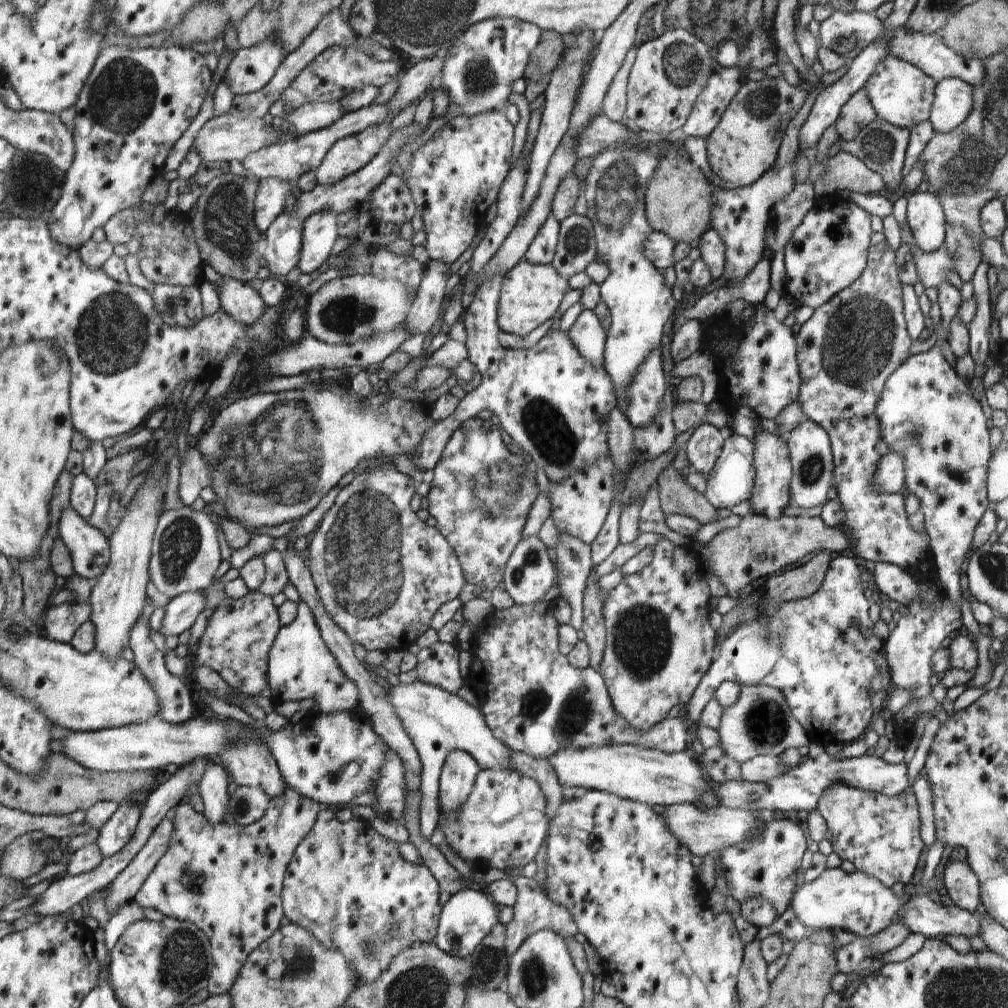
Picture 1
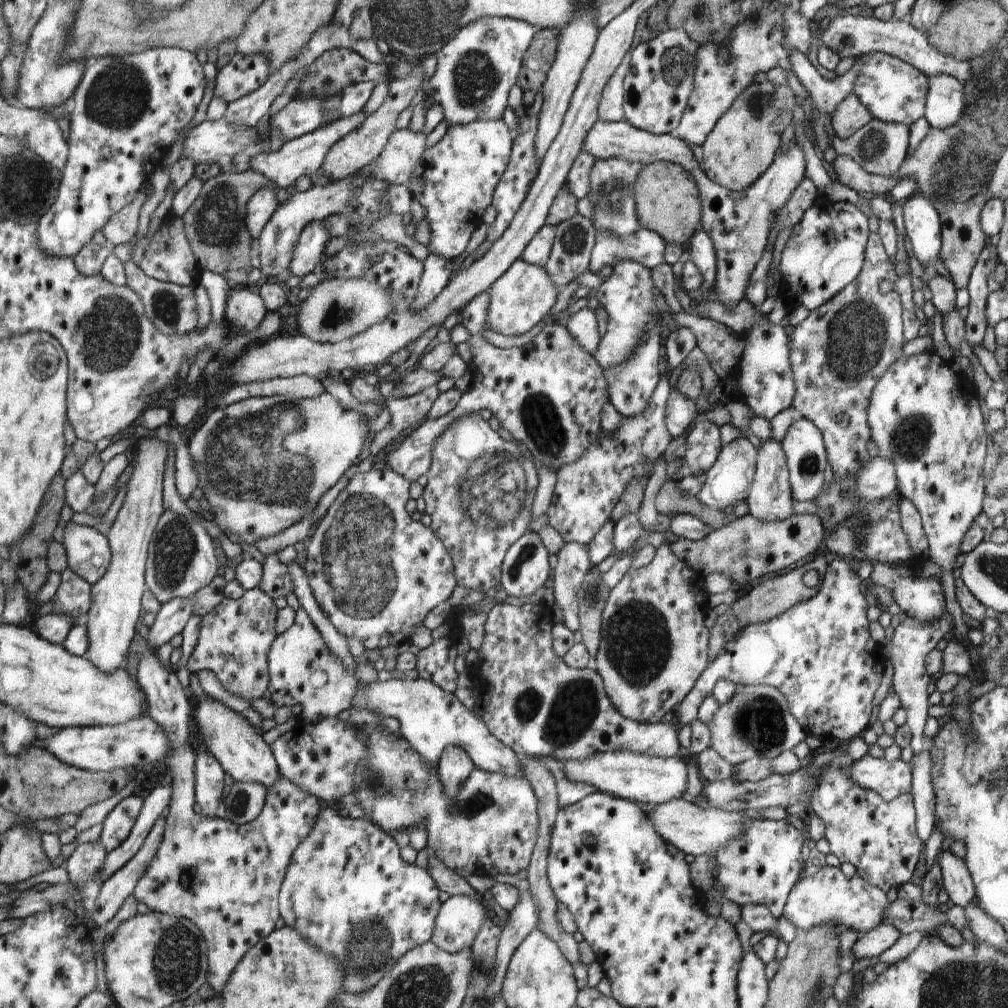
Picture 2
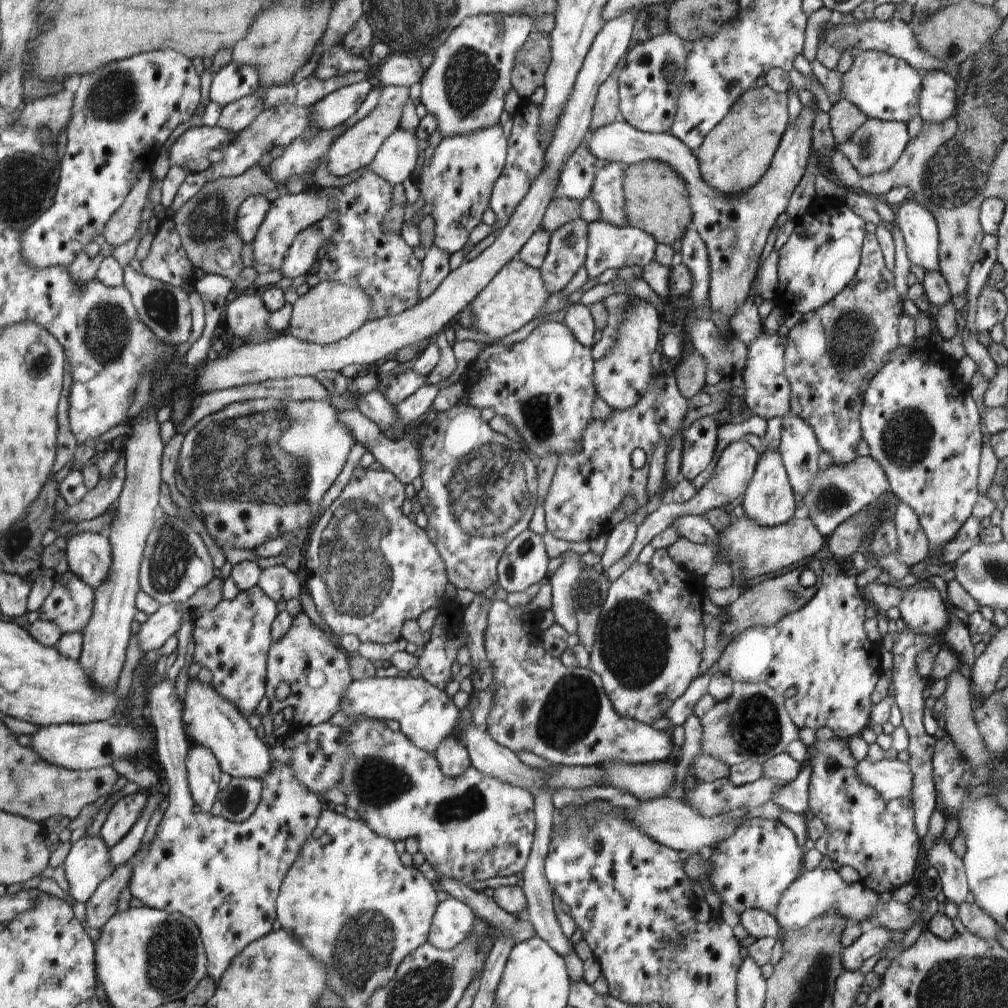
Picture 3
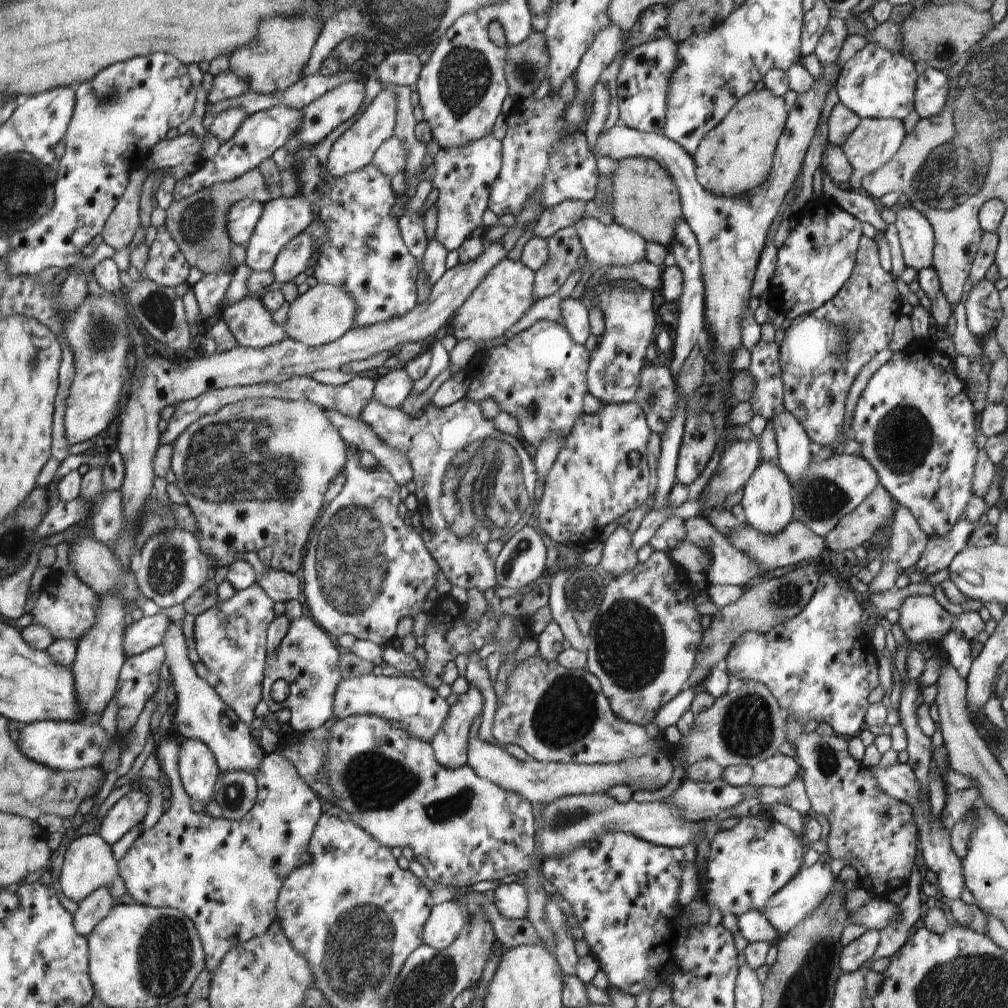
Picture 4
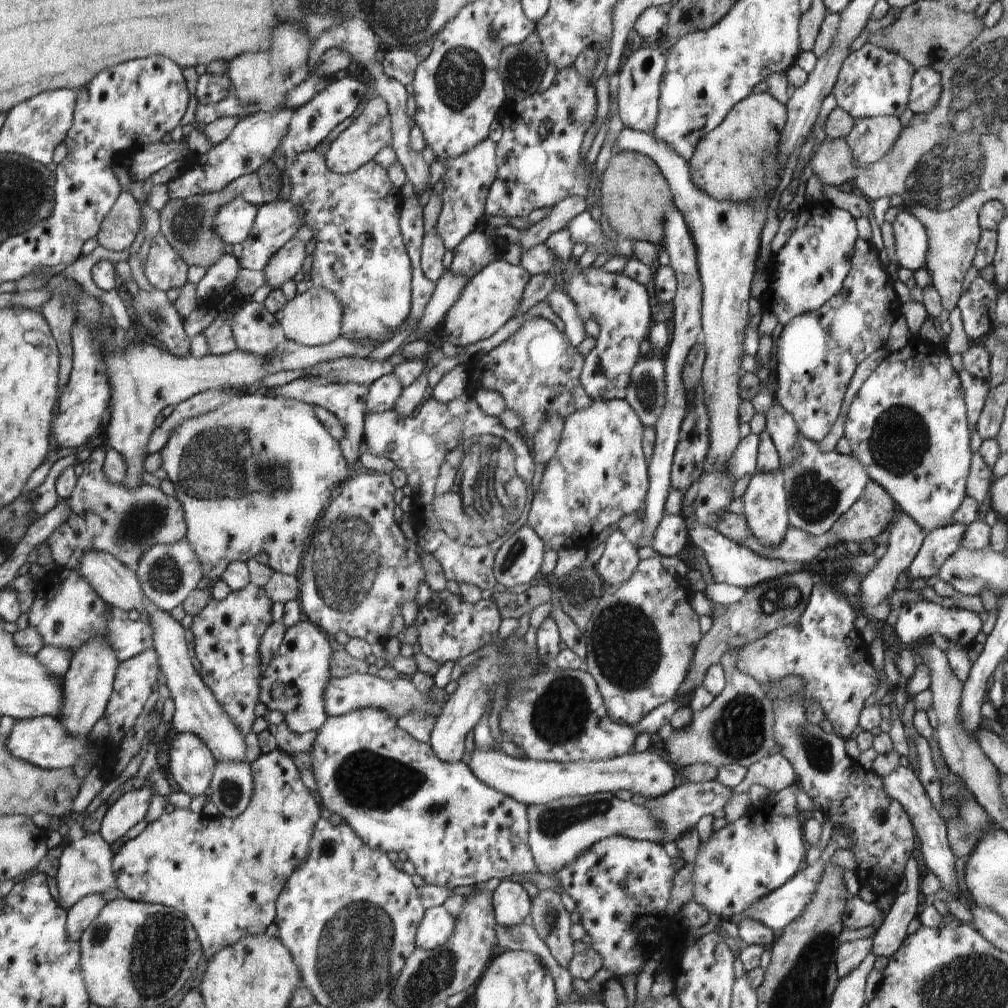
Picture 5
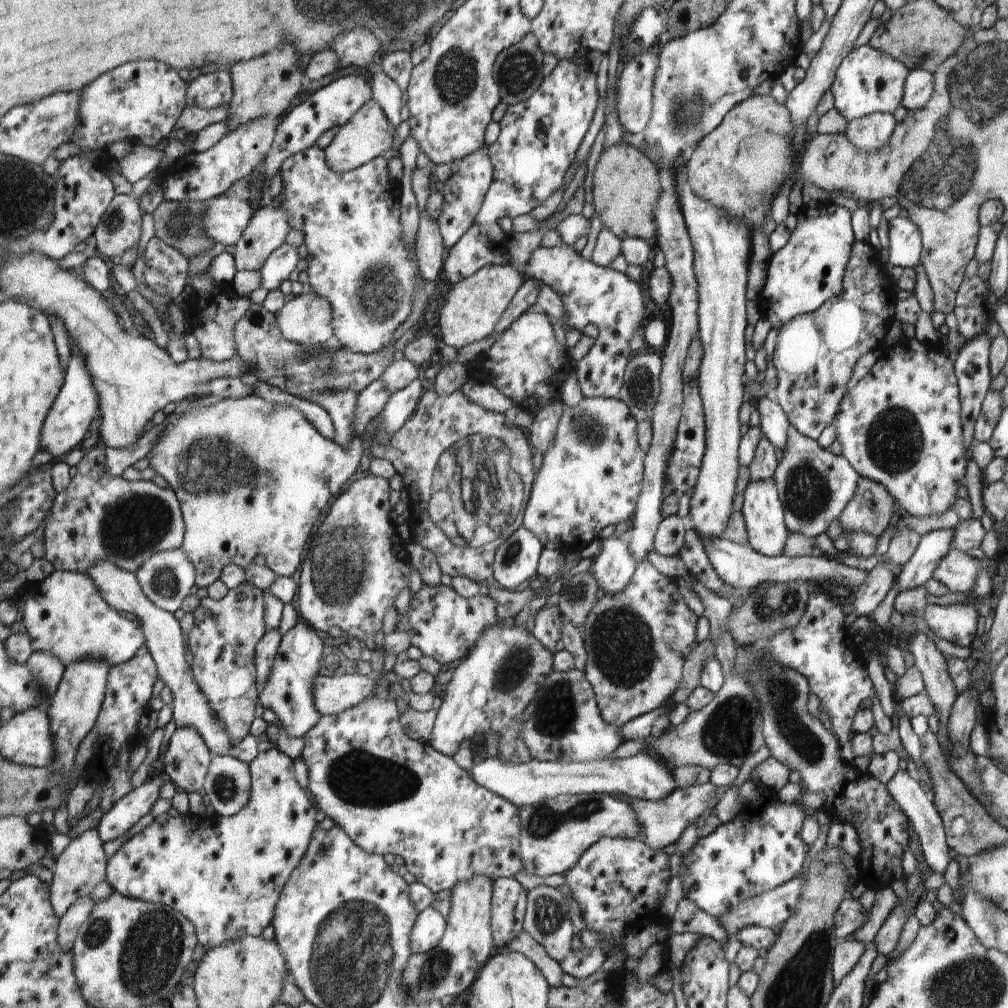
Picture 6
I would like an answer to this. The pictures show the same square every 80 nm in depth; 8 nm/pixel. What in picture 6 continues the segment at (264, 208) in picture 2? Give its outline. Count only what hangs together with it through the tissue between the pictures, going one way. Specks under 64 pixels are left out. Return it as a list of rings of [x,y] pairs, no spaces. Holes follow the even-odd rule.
[[[225,194],[208,201],[206,233],[214,245],[224,244],[228,249],[236,246],[256,214],[248,201],[236,195]]]

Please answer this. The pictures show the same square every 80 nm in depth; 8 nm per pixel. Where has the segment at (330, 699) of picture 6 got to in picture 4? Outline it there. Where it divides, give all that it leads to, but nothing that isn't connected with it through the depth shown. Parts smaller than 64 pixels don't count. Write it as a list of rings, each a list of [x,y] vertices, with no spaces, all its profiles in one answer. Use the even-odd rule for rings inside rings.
[[[360,675],[342,679],[337,688],[337,702],[334,703],[334,716],[338,719],[350,715],[376,715],[386,720],[398,720],[406,732],[416,738],[430,742],[441,727],[449,711],[446,699],[440,697],[436,689],[410,676],[387,677],[384,675]]]

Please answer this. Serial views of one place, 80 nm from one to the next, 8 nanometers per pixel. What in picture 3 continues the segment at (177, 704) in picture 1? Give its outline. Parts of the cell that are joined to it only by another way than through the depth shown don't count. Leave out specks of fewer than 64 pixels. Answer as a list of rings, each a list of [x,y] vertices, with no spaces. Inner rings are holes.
[[[158,678],[156,680],[148,680],[148,690],[147,704],[150,707],[150,717],[147,722],[151,725],[154,731],[155,738],[155,751],[158,754],[158,760],[166,772],[168,779],[169,792],[166,795],[168,800],[168,809],[166,812],[162,813],[161,821],[159,822],[156,834],[151,840],[151,843],[147,847],[141,847],[136,851],[136,854],[131,856],[131,859],[127,862],[131,866],[131,877],[129,880],[129,886],[131,896],[138,898],[145,907],[160,909],[166,912],[179,912],[184,916],[190,917],[190,920],[194,921],[194,924],[198,925],[201,931],[202,940],[205,941],[206,956],[209,956],[209,976],[212,978],[216,984],[221,979],[222,974],[232,958],[236,956],[243,948],[246,948],[253,940],[257,938],[262,938],[269,934],[272,930],[272,922],[276,920],[276,909],[274,908],[274,900],[278,896],[278,888],[282,884],[286,872],[292,866],[292,863],[298,858],[298,853],[300,849],[304,846],[305,842],[312,836],[312,832],[317,825],[318,816],[320,816],[320,800],[316,793],[312,792],[306,785],[303,785],[301,781],[297,779],[296,774],[293,772],[293,768],[282,761],[273,759],[270,770],[266,774],[265,778],[261,780],[262,792],[261,801],[258,803],[256,810],[253,812],[252,816],[248,817],[244,822],[234,823],[227,821],[222,815],[217,817],[210,814],[196,814],[192,811],[194,805],[192,793],[190,792],[188,772],[186,768],[186,759],[188,759],[189,746],[191,744],[190,738],[185,732],[185,727],[182,722],[183,713],[183,703],[178,702],[176,695],[175,684],[168,682],[166,679],[161,682]]]

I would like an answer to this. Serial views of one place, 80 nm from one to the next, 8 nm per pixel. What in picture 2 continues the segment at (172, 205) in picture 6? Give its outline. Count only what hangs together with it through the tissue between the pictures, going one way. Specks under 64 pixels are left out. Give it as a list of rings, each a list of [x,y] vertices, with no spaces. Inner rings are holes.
[[[250,168],[241,173],[220,172],[220,174],[202,183],[203,185],[200,187],[196,200],[180,217],[183,220],[188,244],[191,246],[193,255],[196,257],[202,271],[209,270],[210,272],[221,274],[226,278],[232,289],[247,286],[248,273],[252,269],[250,265],[250,243],[252,237],[249,235],[248,226],[245,224],[245,219],[247,218],[246,208],[252,196],[263,186],[270,185],[271,180],[269,177]]]

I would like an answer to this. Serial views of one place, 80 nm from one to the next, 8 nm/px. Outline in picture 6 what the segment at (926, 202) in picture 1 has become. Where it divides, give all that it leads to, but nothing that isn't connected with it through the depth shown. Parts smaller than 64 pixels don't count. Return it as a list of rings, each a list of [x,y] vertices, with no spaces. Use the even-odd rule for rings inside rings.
[[[903,213],[889,222],[889,230],[890,252],[886,262],[903,269],[917,267],[923,251],[921,229]]]

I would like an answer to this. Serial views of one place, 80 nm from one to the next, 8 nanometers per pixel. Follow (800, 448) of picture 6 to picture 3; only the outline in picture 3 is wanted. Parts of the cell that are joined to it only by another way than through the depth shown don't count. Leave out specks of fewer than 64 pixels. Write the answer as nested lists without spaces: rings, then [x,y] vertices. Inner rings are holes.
[[[870,455],[857,456],[846,464],[832,463],[826,470],[817,472],[812,487],[799,497],[802,507],[795,508],[793,518],[809,518],[824,538],[829,537],[845,520],[868,508],[880,495],[888,494],[889,480],[885,470]]]

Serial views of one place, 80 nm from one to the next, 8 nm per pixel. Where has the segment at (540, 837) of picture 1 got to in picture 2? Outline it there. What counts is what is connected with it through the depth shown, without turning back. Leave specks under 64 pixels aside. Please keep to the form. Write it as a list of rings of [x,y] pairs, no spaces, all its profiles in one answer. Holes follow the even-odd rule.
[[[373,725],[361,727],[361,732],[368,740],[369,759],[358,763],[356,767],[356,805],[373,820],[384,832],[407,832],[408,829],[423,827],[427,832],[427,846],[430,853],[438,857],[450,870],[465,877],[473,868],[479,868],[482,874],[516,875],[527,868],[532,860],[539,834],[539,800],[534,788],[526,777],[507,777],[502,773],[489,773],[475,768],[466,784],[457,795],[450,796],[440,783],[437,771],[426,762],[419,752],[400,735],[391,735]]]

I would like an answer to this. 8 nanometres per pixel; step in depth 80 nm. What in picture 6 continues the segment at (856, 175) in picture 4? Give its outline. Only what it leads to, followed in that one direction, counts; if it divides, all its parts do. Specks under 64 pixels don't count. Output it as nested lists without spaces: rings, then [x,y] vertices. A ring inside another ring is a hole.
[[[878,113],[850,121],[845,136],[855,148],[870,154],[888,144],[897,126],[893,114]]]

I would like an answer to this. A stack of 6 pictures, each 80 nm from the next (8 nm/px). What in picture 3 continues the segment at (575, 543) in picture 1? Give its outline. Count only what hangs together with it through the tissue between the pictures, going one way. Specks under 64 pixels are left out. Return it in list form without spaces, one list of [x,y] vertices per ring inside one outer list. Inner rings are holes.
[[[566,551],[564,562],[550,576],[551,609],[554,612],[555,623],[569,635],[577,634],[578,631],[573,588],[576,586],[578,575],[585,567],[577,555],[574,551]]]

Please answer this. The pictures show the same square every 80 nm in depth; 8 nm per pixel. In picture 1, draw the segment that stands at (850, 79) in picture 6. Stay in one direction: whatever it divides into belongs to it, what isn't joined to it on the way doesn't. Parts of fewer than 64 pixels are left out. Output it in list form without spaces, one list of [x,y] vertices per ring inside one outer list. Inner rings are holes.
[[[890,55],[886,56],[886,60],[878,68],[874,68],[872,78],[864,84],[864,87],[879,118],[898,128],[908,128],[910,131],[930,118],[936,84],[932,77],[927,76],[916,65]]]

